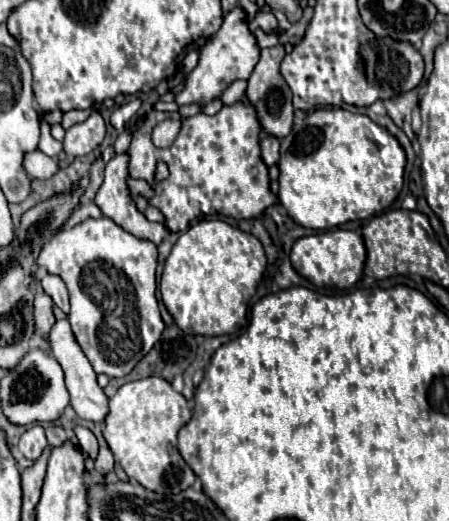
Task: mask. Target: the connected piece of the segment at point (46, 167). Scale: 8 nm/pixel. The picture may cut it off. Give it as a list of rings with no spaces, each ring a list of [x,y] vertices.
[[[34,150],[34,152],[26,152],[24,154],[24,160],[22,160],[22,168],[28,176],[32,178],[48,178],[52,176],[52,172],[58,172],[58,166],[56,166],[56,160],[50,158],[50,156],[44,156],[40,150]]]

